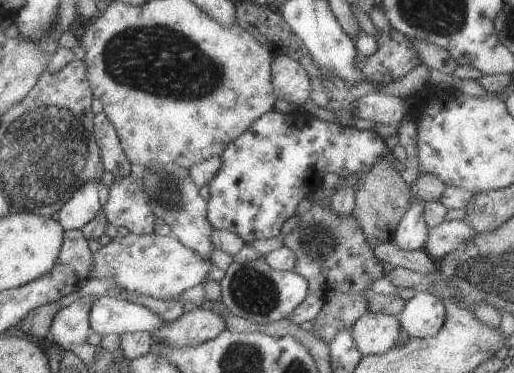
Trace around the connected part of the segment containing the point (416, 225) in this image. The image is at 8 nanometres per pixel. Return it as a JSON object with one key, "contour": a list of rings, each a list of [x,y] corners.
{"contour":[[[411,198],[411,205],[407,207],[405,215],[401,217],[397,229],[392,237],[393,245],[401,251],[413,251],[423,248],[428,235],[428,227],[421,217],[424,203]]]}

